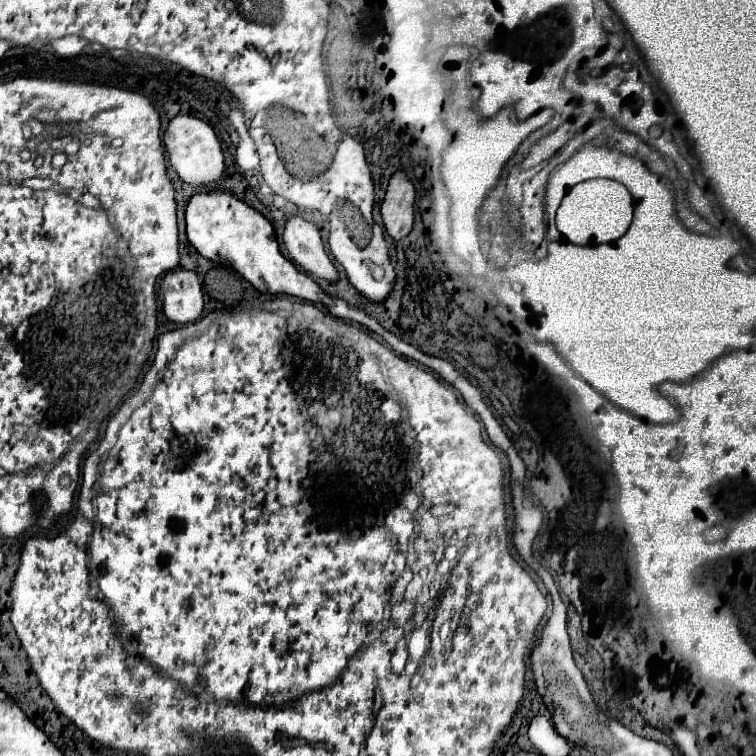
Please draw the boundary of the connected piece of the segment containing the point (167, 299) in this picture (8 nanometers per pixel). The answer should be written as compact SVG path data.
M169 270L159 282L163 312L175 324L195 322L203 312L203 288L193 270Z

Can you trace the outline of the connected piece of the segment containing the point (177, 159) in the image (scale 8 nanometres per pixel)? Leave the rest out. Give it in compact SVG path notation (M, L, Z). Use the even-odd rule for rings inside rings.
M179 114L175 118L169 120L169 126L163 134L163 144L165 150L169 154L169 162L175 168L175 172L179 174L179 178L195 188L203 188L205 184L213 184L223 176L225 164L223 164L223 152L221 152L221 144L215 136L215 130L191 116L191 114Z

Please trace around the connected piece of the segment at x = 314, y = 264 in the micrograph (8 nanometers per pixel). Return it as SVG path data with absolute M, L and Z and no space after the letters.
M301 216L289 218L283 230L283 242L293 262L299 264L305 272L337 282L337 270L327 256L319 236L319 228L313 222L303 220Z

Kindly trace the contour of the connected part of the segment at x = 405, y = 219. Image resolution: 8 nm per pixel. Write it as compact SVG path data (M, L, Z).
M397 170L389 180L389 188L381 204L381 216L385 230L393 240L405 238L413 228L415 186L403 170Z

